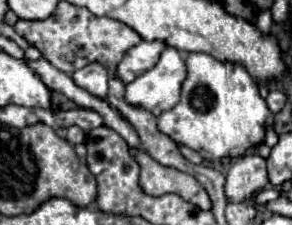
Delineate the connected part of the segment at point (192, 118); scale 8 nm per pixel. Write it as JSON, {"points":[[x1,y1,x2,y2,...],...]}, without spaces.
{"points":[[188,53,186,83,180,101,158,115,158,129,202,155,206,161,222,157,242,157,250,147,264,143,266,131,274,125,274,115,258,95,258,85,240,65,220,63,206,53]]}

